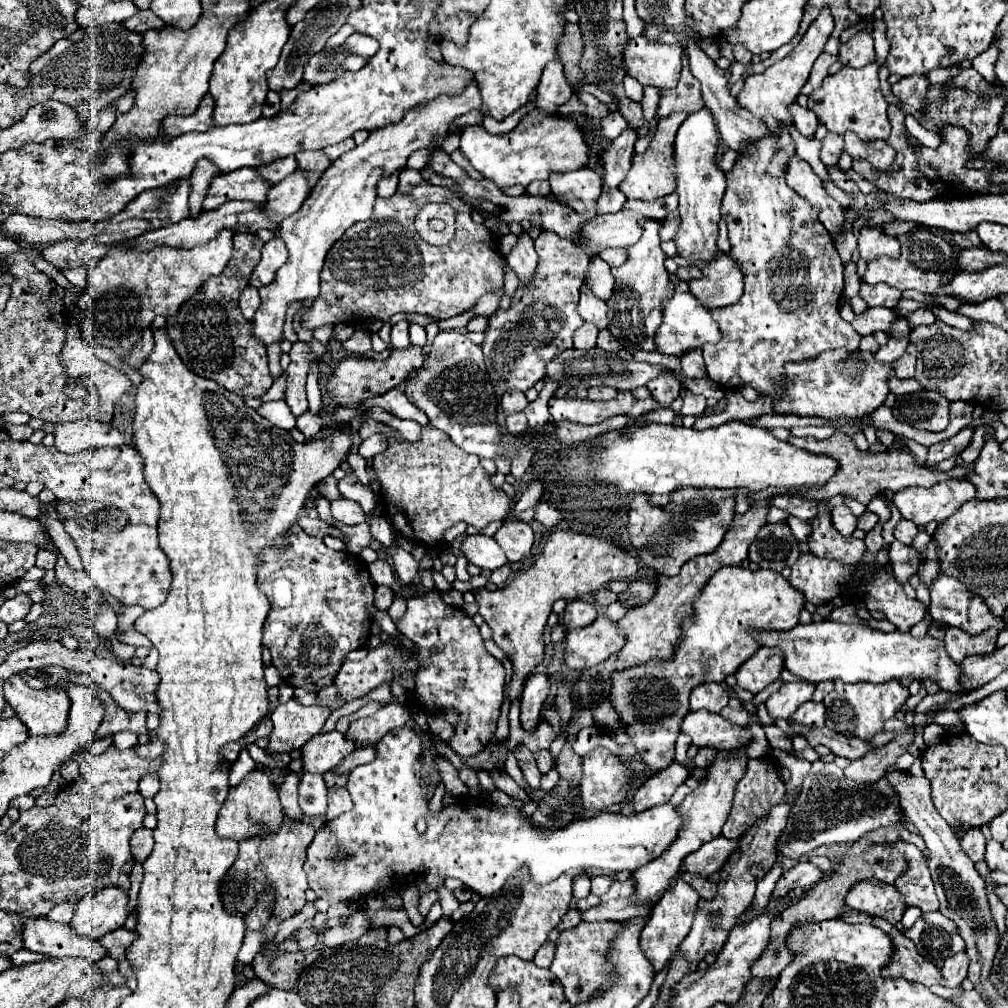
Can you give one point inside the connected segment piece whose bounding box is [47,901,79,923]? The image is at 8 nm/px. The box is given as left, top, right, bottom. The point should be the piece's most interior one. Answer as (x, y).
(64, 912)

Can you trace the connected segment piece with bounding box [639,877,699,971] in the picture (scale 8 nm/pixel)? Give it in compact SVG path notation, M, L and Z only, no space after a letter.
M679 877L675 887L671 891L667 891L657 901L657 907L653 907L653 915L649 917L649 923L641 931L641 943L639 945L641 945L641 951L645 953L645 957L653 963L655 971L661 971L665 967L665 963L671 957L671 953L675 951L675 947L689 933L689 929L693 925L693 915L697 909L697 899L699 899L697 891Z

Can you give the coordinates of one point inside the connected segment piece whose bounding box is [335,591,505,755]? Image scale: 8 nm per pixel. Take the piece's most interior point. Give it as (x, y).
(452, 668)

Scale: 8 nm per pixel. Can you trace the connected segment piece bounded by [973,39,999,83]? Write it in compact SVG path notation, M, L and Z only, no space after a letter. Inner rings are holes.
M995 39L985 53L981 53L973 59L973 69L989 83L997 83L997 75L995 75L997 57L999 57L999 39Z

